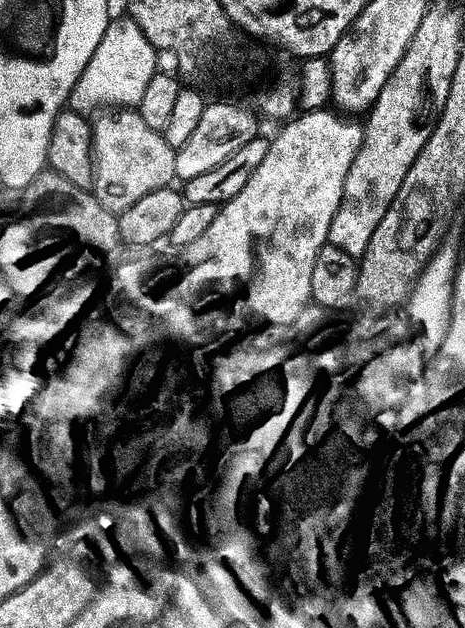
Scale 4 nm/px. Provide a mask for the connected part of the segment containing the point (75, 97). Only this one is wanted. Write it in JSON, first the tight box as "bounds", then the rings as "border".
{"bounds":[69,17,160,116],"border":[[[115,17],[108,32],[104,32],[104,40],[100,40],[100,48],[96,48],[96,56],[92,56],[92,64],[84,68],[76,88],[70,93],[69,109],[77,114],[94,116],[115,108],[137,108],[140,100],[144,100],[152,76],[160,73],[158,58],[160,52],[150,43],[148,36],[144,36],[133,18]]]}

